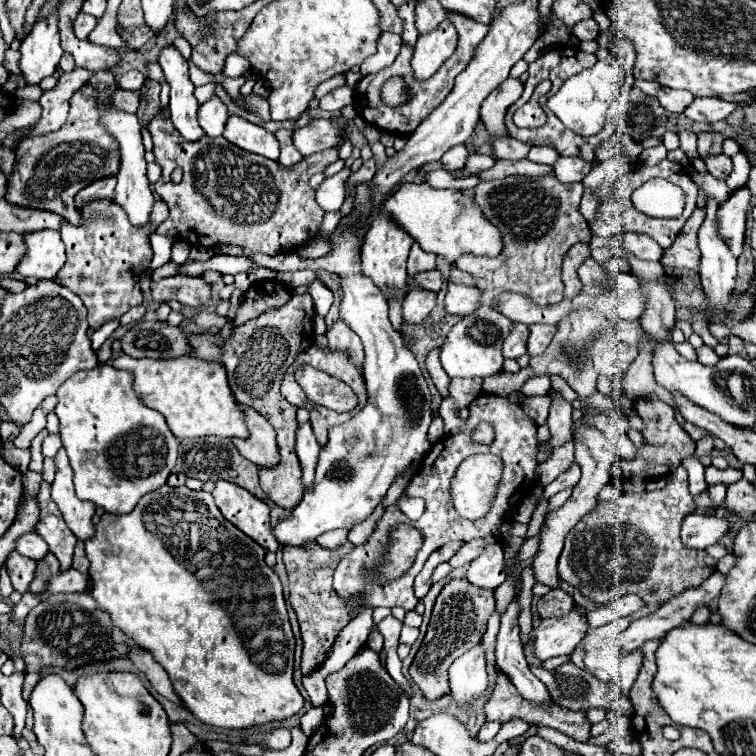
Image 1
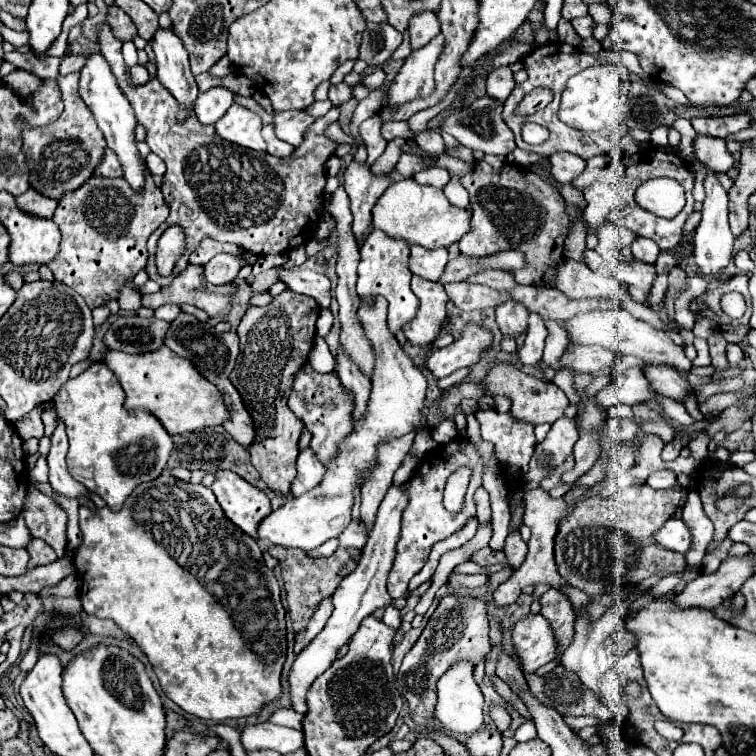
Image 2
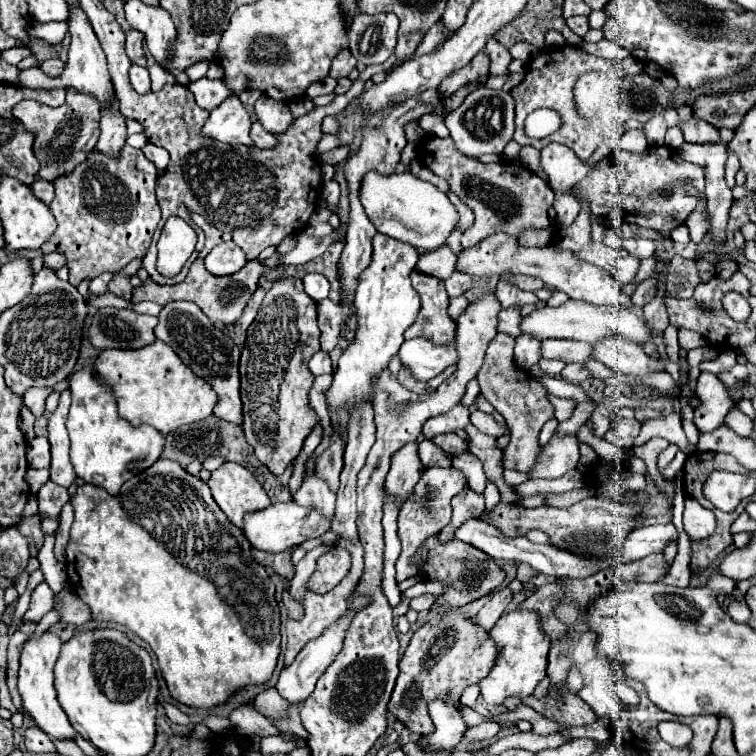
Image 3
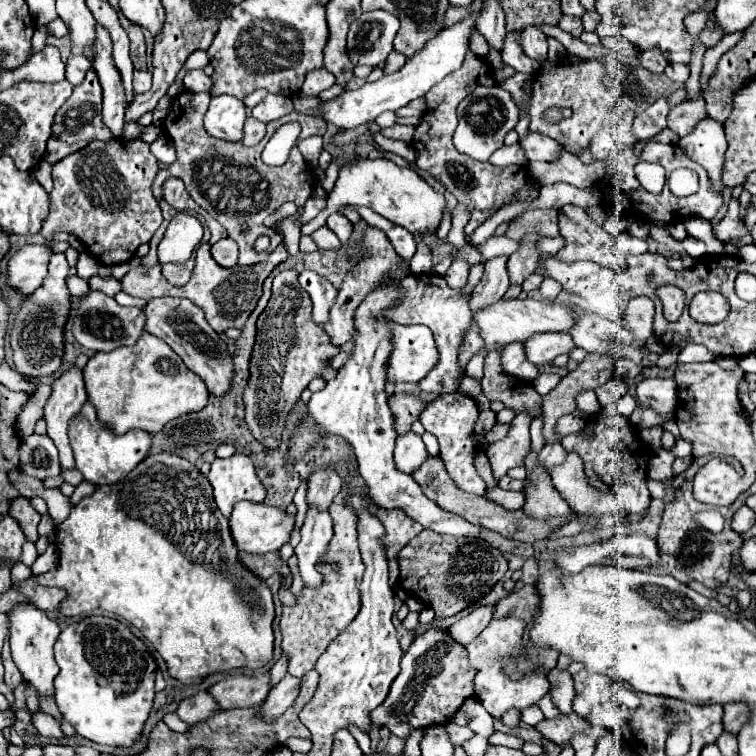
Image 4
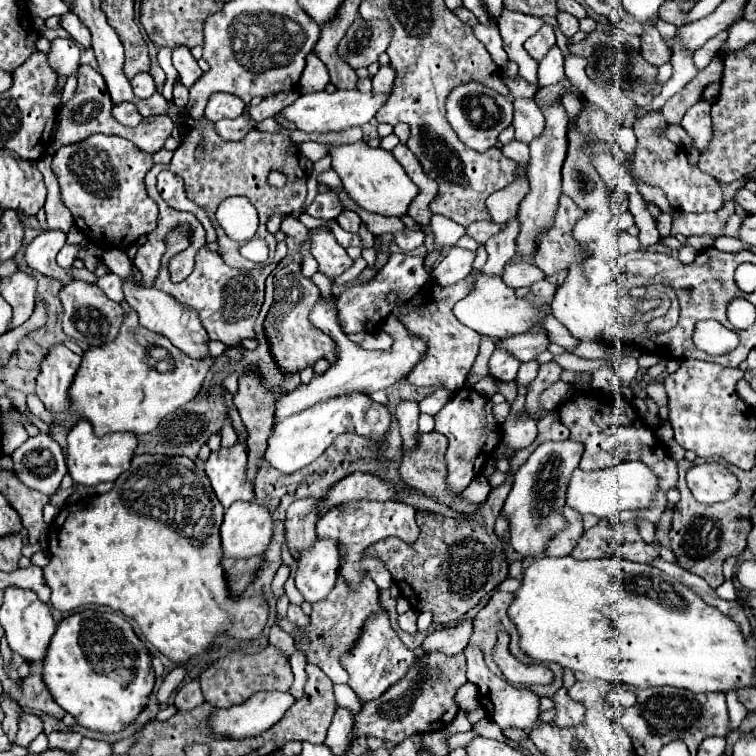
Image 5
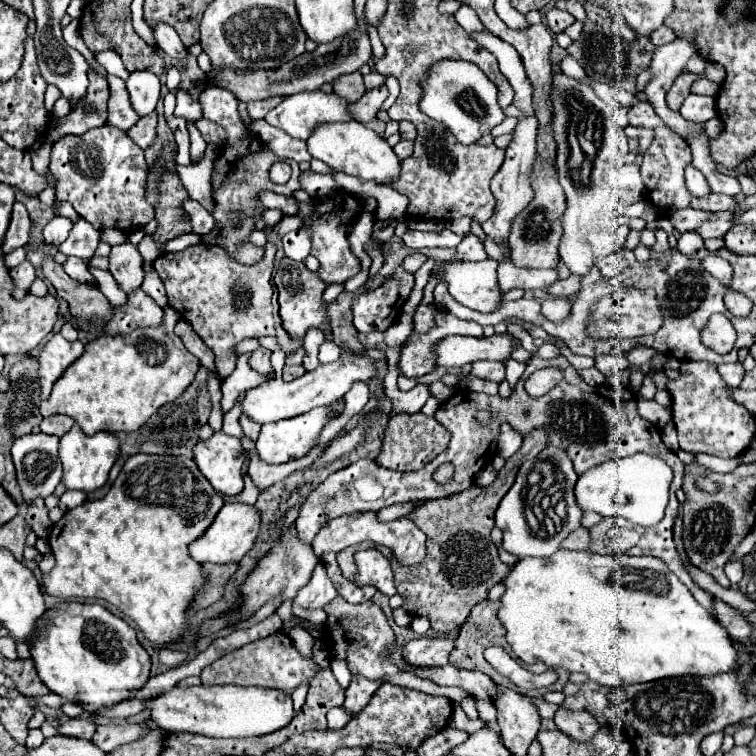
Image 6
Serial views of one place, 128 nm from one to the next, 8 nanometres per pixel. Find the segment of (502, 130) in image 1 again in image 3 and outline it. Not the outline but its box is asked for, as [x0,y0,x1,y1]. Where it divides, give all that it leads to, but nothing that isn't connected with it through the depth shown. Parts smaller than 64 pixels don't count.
[486,38,512,76]

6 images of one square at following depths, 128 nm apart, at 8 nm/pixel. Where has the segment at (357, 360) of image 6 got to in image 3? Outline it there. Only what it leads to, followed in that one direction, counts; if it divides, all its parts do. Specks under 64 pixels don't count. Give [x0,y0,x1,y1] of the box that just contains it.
[302,272,458,382]

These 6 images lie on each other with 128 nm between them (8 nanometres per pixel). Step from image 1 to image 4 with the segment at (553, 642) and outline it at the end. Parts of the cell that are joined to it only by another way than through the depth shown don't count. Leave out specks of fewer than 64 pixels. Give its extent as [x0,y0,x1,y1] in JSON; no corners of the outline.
[466,616,550,718]

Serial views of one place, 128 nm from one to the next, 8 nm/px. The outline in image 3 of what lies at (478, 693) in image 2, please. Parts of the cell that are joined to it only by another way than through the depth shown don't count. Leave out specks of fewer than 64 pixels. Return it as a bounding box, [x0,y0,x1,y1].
[420,696,468,752]

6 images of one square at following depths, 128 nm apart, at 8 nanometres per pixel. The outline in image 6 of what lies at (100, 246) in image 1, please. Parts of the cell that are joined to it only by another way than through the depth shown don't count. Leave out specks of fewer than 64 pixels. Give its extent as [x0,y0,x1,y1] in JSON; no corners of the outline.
[50,124,154,232]

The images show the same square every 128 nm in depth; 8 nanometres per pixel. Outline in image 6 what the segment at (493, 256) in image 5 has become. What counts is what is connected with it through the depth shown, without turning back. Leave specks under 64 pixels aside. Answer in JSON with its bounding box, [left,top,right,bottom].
[482,118,538,248]

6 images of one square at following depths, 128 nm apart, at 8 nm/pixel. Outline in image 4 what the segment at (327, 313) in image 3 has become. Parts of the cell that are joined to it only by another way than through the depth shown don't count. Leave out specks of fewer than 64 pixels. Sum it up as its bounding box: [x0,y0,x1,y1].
[324,226,408,346]

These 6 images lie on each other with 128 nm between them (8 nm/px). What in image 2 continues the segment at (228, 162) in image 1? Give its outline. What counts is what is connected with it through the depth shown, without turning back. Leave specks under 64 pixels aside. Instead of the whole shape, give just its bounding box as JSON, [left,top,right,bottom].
[100,24,340,286]

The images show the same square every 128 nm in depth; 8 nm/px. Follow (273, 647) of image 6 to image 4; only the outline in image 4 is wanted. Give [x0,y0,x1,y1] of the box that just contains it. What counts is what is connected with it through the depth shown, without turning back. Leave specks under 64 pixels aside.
[210,674,270,710]

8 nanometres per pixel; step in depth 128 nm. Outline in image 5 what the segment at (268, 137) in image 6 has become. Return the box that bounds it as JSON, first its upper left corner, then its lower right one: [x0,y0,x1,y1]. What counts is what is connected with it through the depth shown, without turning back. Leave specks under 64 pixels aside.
[294,142,328,162]

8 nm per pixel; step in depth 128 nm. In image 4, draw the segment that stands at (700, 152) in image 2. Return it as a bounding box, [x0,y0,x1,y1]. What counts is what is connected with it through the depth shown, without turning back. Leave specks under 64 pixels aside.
[668,96,708,136]

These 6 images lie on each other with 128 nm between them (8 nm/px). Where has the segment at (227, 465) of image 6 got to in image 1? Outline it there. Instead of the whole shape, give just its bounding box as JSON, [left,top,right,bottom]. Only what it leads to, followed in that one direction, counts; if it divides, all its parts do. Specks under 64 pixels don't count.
[212,480,280,552]

